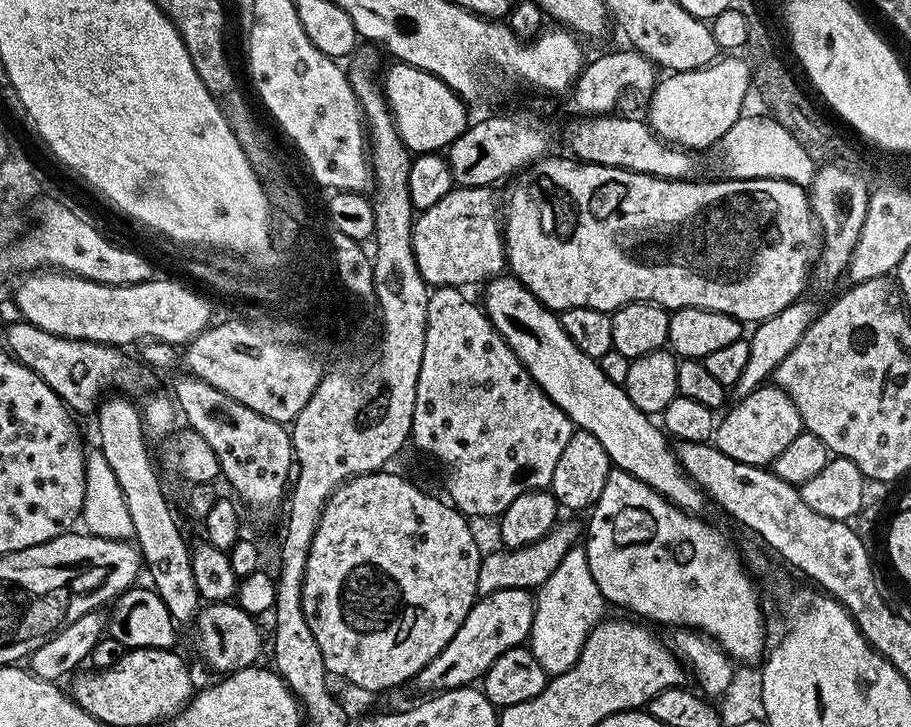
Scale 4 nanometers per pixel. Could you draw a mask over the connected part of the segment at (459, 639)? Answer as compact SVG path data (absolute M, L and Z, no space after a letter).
M507 588L481 595L473 604L470 614L454 630L454 638L416 675L414 684L424 694L435 694L450 688L467 688L475 685L486 670L506 650L521 647L529 639L534 622L536 598L527 588Z

